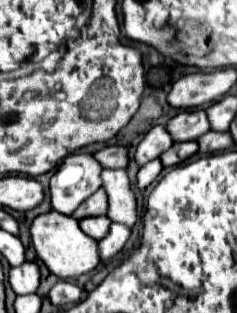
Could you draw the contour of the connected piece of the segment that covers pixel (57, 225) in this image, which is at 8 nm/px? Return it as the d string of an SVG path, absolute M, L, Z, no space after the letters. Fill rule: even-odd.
M58 212L40 214L40 216L34 218L30 234L32 234L32 244L34 244L38 258L58 278L78 278L78 276L90 272L90 270L94 270L100 264L98 244L92 238L88 238L80 230L78 222L70 216L64 216L64 214L58 214Z

